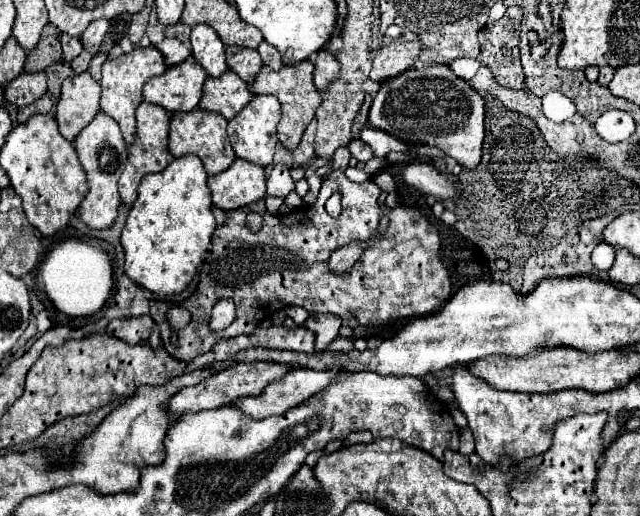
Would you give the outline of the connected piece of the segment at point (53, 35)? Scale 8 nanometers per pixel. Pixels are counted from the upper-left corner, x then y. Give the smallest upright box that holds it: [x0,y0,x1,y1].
[25,23,61,73]

